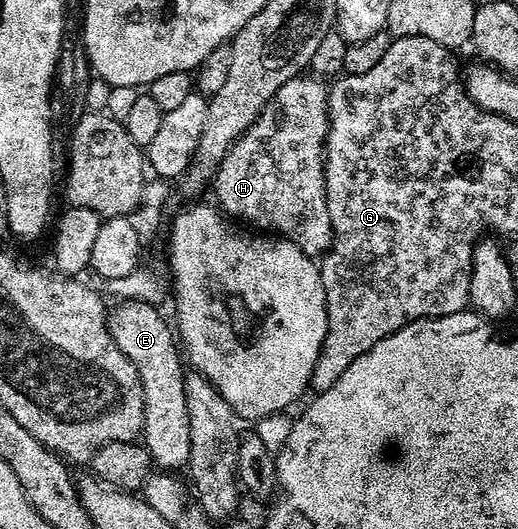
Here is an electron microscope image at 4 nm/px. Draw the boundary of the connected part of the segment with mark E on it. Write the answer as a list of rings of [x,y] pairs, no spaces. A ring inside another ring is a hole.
[[[122,301],[117,305],[119,307],[115,311],[113,308],[108,315],[110,332],[116,341],[116,345],[120,345],[120,353],[124,353],[124,357],[128,357],[128,361],[132,361],[132,365],[136,365],[136,373],[140,373],[140,385],[144,389],[144,425],[142,426],[144,445],[150,450],[151,460],[157,466],[158,463],[162,466],[159,468],[185,468],[190,461],[190,422],[188,421],[188,405],[186,404],[186,390],[184,389],[184,381],[186,380],[184,359],[180,354],[175,332],[172,330],[171,324],[169,327],[162,320],[162,315],[157,311],[157,306],[133,301]]]

